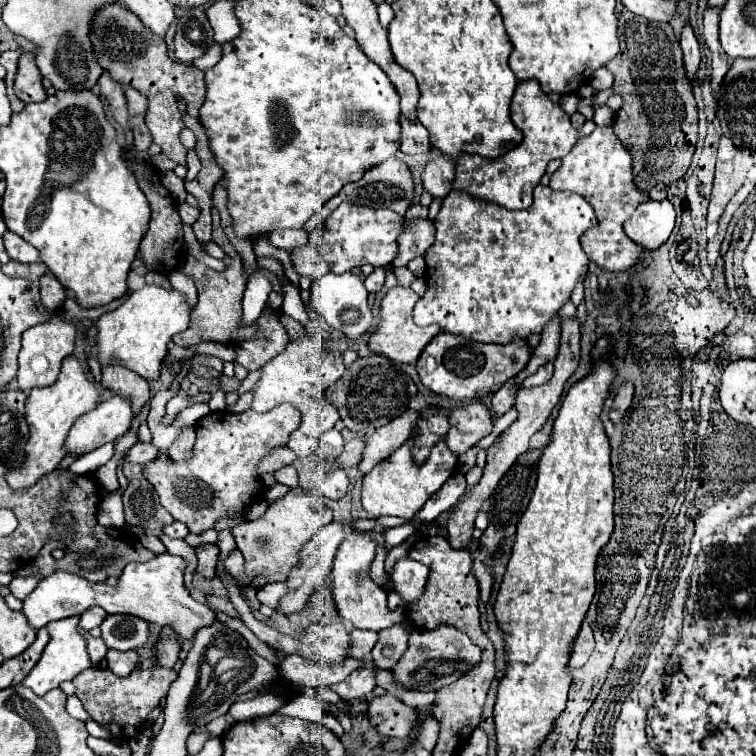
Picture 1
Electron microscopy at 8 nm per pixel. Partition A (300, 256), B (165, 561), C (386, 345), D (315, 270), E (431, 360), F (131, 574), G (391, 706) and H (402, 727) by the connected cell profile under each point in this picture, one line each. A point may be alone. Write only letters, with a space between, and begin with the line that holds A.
A D
B F
C
E
G H

